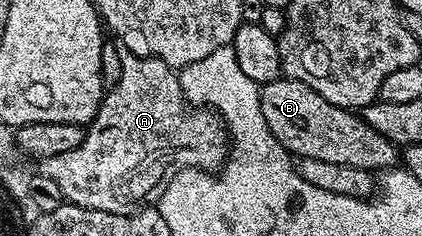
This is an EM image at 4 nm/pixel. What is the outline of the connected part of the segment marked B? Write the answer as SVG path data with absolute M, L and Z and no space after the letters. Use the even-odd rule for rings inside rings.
M283 77L271 83L261 84L260 113L264 113L264 121L268 121L268 129L272 129L272 137L276 137L279 145L286 148L291 156L316 161L332 161L335 165L352 165L352 169L364 169L375 173L381 173L385 167L393 168L395 166L393 163L399 162L400 151L394 142L376 133L372 125L362 120L361 114L324 101L324 97L320 97L316 89L304 85L304 81Z

